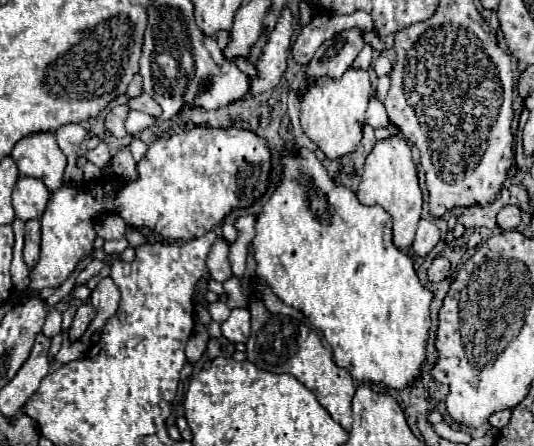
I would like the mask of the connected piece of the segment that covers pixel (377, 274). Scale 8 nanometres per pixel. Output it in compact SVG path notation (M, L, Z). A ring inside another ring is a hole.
M295 146L291 152L287 152L281 160L283 168L281 168L281 182L275 188L275 192L271 194L271 198L267 200L267 204L263 204L255 228L257 228L257 236L253 238L253 256L257 260L257 280L263 282L265 286L271 288L271 292L275 292L277 298L281 298L285 304L301 310L305 314L305 318L323 332L325 342L331 346L333 350L333 358L337 362L337 366L349 368L351 376L357 378L359 382L375 382L383 388L405 388L411 386L411 382L417 378L417 368L421 368L421 364L425 362L425 344L429 338L429 304L433 294L421 286L417 272L413 268L413 260L403 254L399 248L393 246L393 236L391 236L391 216L381 208L381 206L365 206L357 200L357 194L345 186L335 184L335 180L329 176L329 172L325 170L325 166L321 164L321 160L315 156L313 150L309 148L301 148Z

